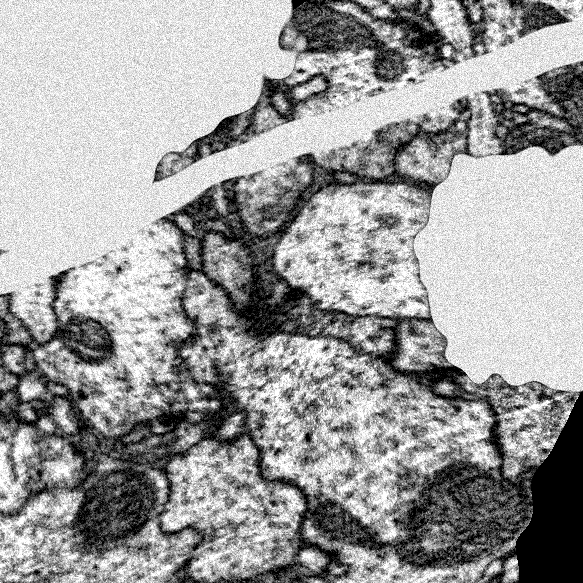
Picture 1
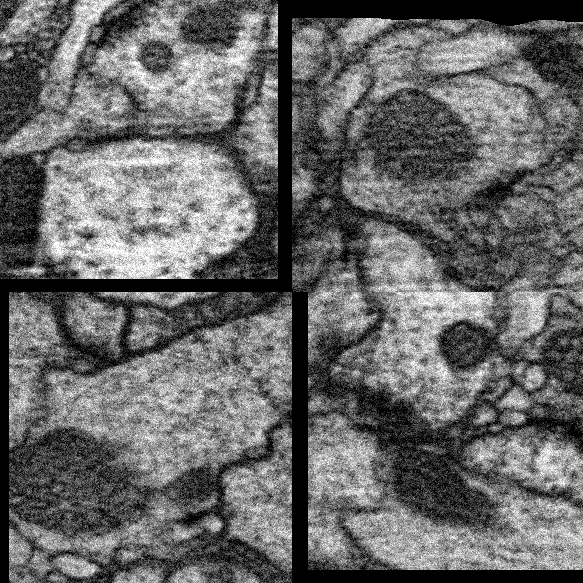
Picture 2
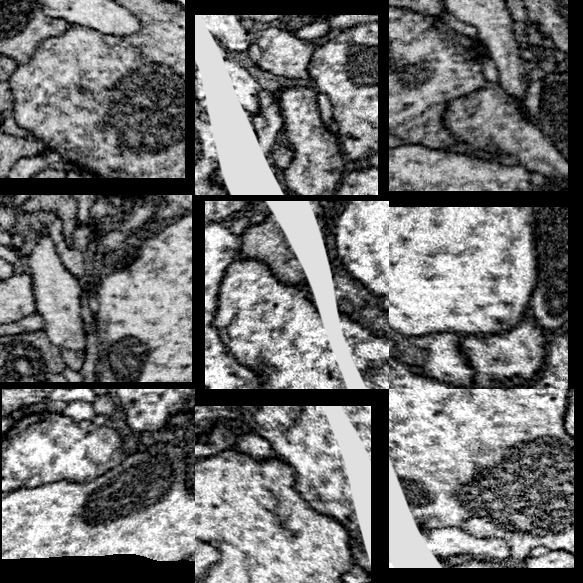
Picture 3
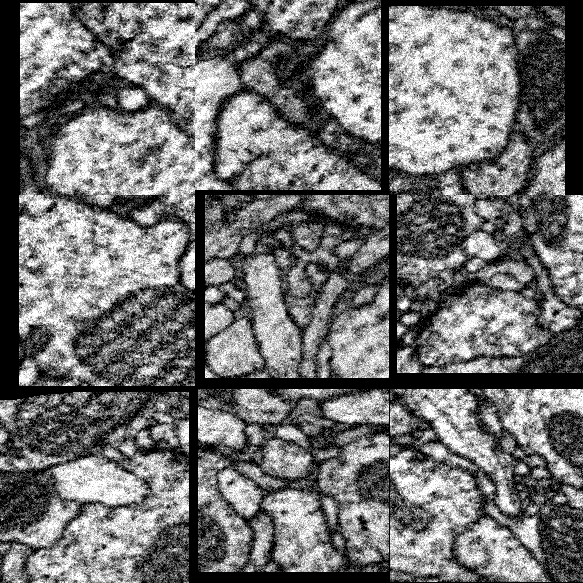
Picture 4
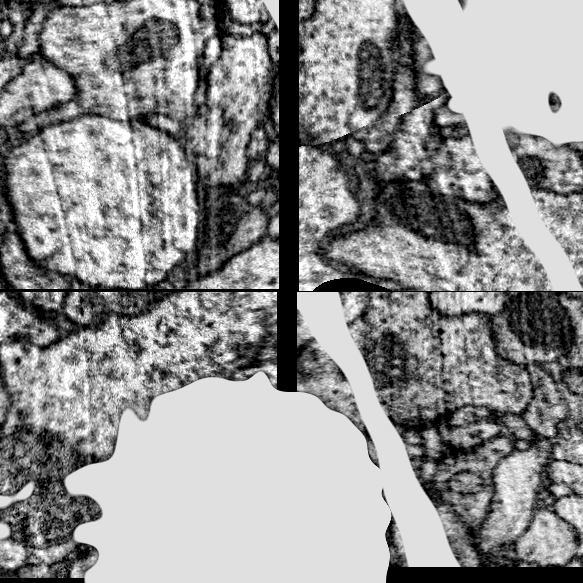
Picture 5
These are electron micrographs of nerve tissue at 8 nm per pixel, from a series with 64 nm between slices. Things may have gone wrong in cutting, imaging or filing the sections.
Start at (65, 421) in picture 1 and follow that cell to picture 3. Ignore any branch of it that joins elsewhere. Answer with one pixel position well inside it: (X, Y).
(104, 405)

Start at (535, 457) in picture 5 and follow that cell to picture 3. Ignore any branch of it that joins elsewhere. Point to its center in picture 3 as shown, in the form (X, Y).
(56, 293)

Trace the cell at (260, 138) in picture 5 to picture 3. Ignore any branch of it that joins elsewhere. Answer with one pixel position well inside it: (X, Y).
(281, 157)

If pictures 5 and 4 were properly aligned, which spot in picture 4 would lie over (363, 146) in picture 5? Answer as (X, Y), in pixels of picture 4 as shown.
(24, 123)

